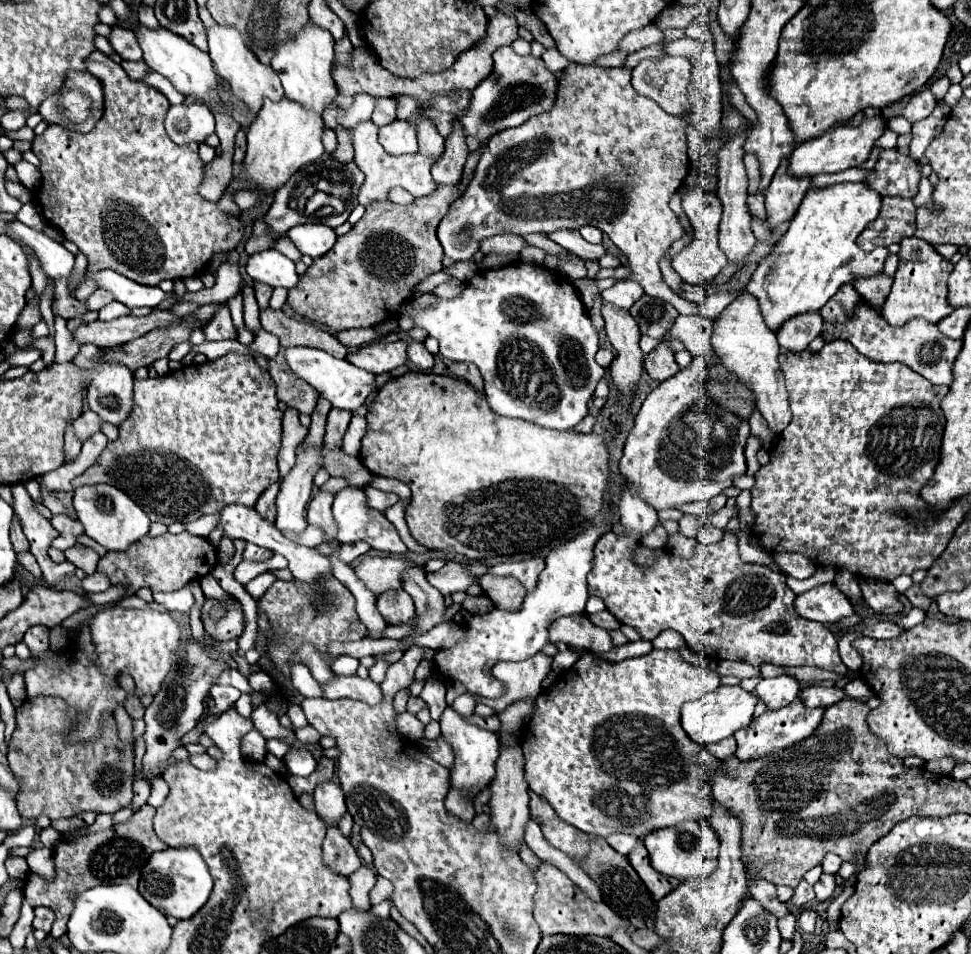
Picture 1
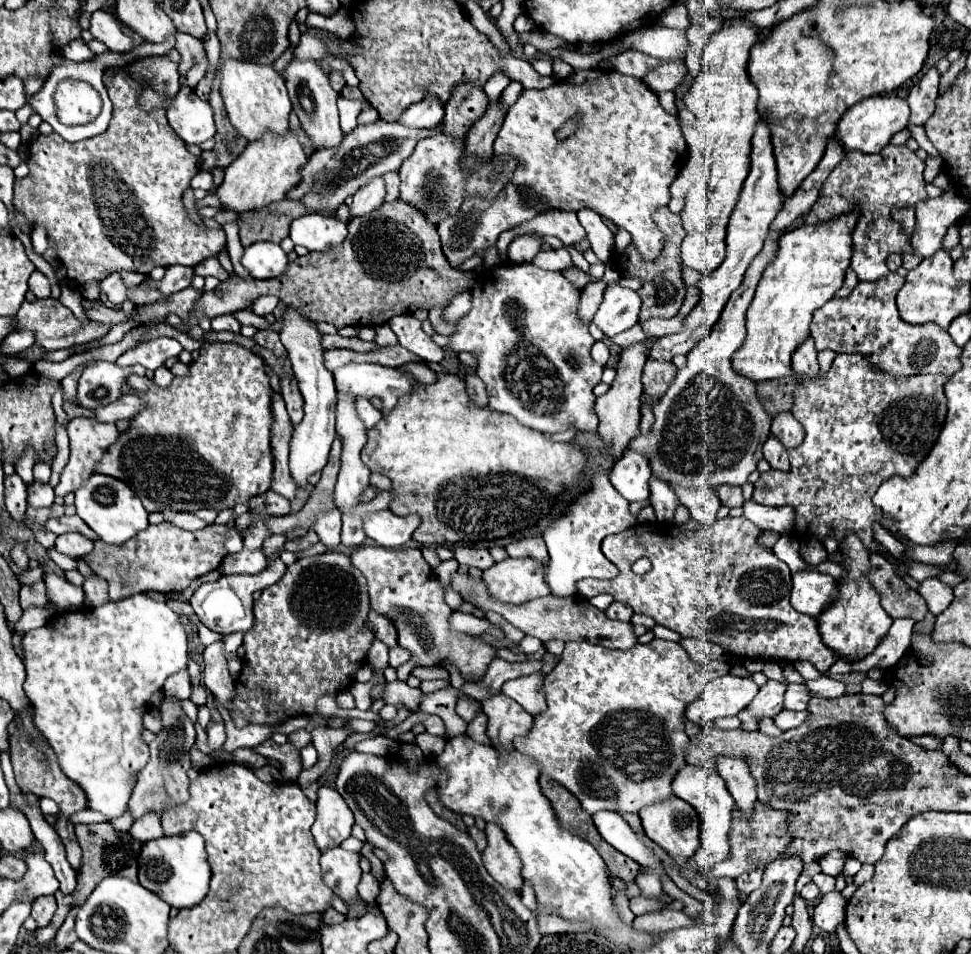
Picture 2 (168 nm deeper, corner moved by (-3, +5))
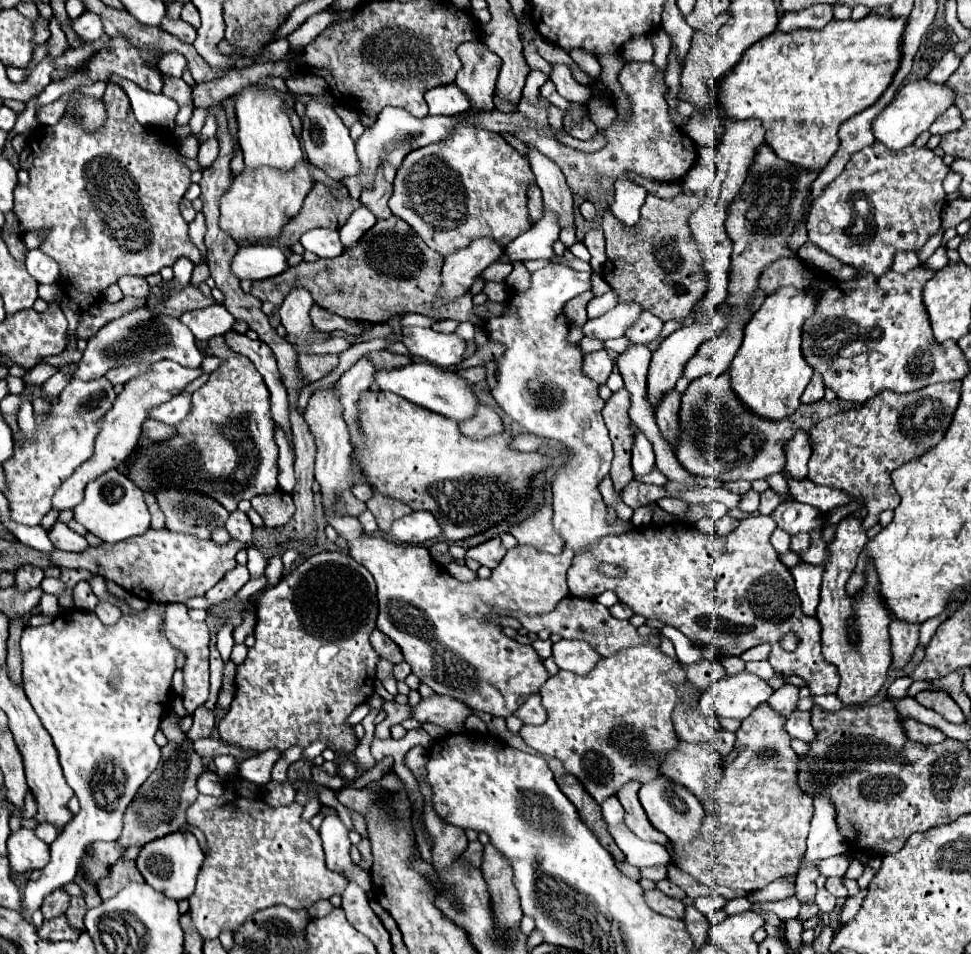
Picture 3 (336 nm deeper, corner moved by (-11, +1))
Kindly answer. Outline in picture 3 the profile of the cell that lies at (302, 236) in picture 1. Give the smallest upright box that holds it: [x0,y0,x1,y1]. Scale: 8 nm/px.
[300,229,344,257]

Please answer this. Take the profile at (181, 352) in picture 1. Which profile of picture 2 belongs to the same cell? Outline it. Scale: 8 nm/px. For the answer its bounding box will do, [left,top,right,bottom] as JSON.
[116,337,182,369]

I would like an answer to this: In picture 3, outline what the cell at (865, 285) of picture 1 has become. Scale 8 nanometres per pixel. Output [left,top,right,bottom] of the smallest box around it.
[806,143,950,275]

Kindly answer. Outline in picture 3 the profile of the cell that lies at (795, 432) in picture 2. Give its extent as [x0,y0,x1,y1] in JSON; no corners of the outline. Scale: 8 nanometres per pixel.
[784,429,810,479]

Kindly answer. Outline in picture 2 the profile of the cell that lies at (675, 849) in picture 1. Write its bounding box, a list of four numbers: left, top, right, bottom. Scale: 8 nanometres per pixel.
[640,795,700,857]

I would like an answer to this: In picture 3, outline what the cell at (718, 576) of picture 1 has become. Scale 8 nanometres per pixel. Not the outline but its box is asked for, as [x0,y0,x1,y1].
[568,515,840,695]

